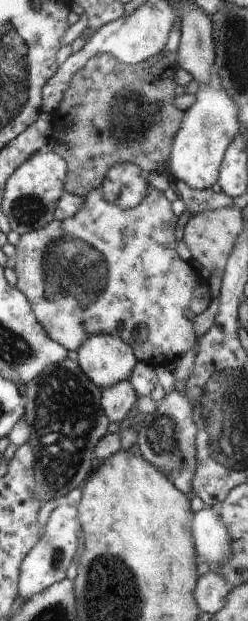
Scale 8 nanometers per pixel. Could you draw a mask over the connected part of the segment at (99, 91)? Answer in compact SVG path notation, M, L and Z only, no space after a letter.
M178 49L163 51L139 65L123 64L109 53L91 57L70 80L59 108L53 113L51 136L53 152L68 163L64 192L81 196L97 190L105 183L108 172L118 164L132 164L143 173L157 171L169 158L172 144L180 131L185 111L173 105L175 99L175 73L179 69Z

